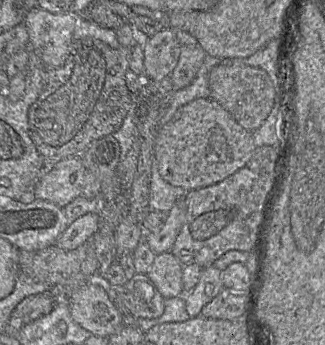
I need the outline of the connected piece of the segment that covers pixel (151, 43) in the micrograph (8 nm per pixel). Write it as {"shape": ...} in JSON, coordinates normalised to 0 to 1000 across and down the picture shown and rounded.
{"shape":[[[508,81],[458,107],[440,125],[443,217],[474,235],[489,235],[526,217],[554,162],[551,128],[532,84]]]}

